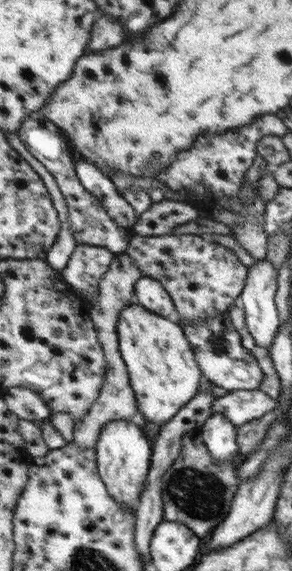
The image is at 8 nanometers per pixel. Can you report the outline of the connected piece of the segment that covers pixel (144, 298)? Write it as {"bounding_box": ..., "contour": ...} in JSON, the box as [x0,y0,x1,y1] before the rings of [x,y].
{"bounding_box":[135,276,177,319],"contour":[[[150,276],[139,279],[135,286],[135,296],[135,302],[142,304],[151,312],[169,319],[175,318],[177,314],[174,299],[157,279],[152,279]]]}

